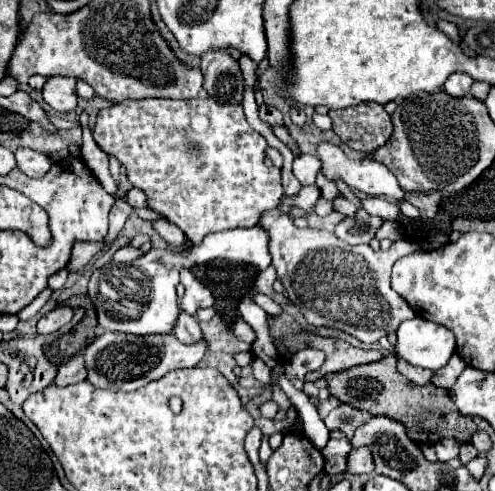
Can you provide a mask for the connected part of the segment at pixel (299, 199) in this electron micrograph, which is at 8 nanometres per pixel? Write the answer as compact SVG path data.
M302 187L302 191L296 195L296 197L290 197L288 199L288 205L296 205L296 207L302 207L304 211L312 211L312 207L316 205L316 201L320 199L320 189L318 187Z

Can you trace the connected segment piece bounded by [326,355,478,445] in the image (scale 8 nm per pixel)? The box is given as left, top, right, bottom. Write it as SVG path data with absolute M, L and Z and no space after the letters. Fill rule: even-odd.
M388 355L382 361L376 363L366 363L366 365L356 365L348 371L332 373L326 377L330 395L340 399L342 403L348 403L356 409L368 411L370 415L388 415L400 423L406 425L408 435L412 441L424 445L434 445L440 439L454 439L462 445L472 441L472 435L478 431L476 423L472 421L470 415L458 413L456 405L452 405L450 393L446 389L434 387L432 383L418 387L410 383L398 369L396 369L396 357Z

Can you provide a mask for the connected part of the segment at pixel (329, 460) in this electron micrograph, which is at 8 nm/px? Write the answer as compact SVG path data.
M330 431L330 439L328 439L326 447L322 449L322 457L326 461L324 471L328 475L344 473L346 471L346 459L348 459L350 451L352 451L352 445L346 439L346 435L342 431Z

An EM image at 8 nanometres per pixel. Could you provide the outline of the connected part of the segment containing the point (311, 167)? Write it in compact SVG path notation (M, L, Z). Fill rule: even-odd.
M300 155L293 161L293 173L302 186L314 185L320 173L320 161L314 155Z

